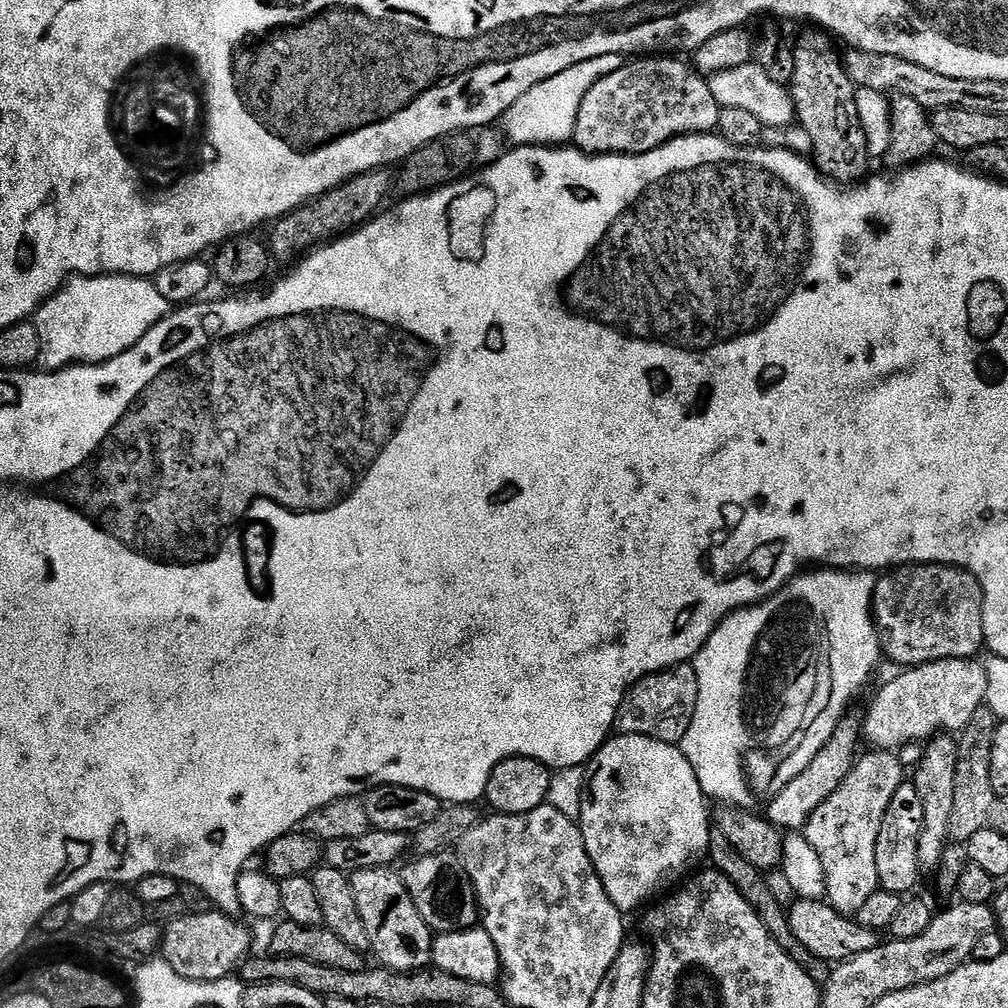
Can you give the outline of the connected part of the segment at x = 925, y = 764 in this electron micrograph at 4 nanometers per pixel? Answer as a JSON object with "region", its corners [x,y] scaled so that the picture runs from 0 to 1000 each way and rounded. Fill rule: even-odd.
{"region":[[[930,728],[920,735],[917,751],[912,761],[908,763],[907,777],[915,795],[915,827],[911,827],[911,855],[918,866],[928,866],[929,860],[937,846],[937,840],[942,835],[942,807],[946,800],[946,764],[950,764],[950,744],[952,743],[949,731],[944,728]]]}

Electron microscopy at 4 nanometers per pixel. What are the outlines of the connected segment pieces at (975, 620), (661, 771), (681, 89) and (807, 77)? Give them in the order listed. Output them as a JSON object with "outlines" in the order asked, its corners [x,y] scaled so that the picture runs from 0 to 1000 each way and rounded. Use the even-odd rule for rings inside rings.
{"outlines":[[[[898,560],[895,563],[881,565],[869,576],[865,590],[865,613],[873,633],[873,646],[887,658],[897,663],[922,659],[932,655],[962,655],[971,643],[977,642],[974,621],[976,590],[968,572],[954,563],[939,560]]],[[[611,728],[587,749],[581,759],[573,816],[581,835],[581,847],[585,847],[585,855],[589,855],[589,863],[593,863],[593,871],[597,871],[601,887],[605,887],[605,895],[609,895],[615,905],[626,907],[630,901],[638,902],[644,895],[658,890],[691,860],[689,857],[694,852],[699,852],[704,827],[708,824],[701,797],[688,760],[685,760],[679,745],[670,738],[640,730]]],[[[643,54],[638,58],[627,58],[618,63],[613,69],[609,69],[609,73],[601,73],[601,77],[597,77],[593,81],[589,81],[589,85],[585,85],[585,89],[581,89],[581,97],[577,97],[577,101],[573,105],[573,117],[569,121],[569,133],[566,142],[575,150],[583,155],[632,155],[633,153],[641,153],[653,149],[659,143],[664,143],[667,139],[673,138],[674,135],[697,135],[706,133],[711,130],[713,125],[714,103],[708,101],[708,93],[704,93],[704,85],[701,78],[691,71],[686,63],[671,60],[667,54]]],[[[802,30],[794,36],[794,41],[789,41],[788,51],[788,77],[784,84],[786,99],[790,102],[790,119],[793,126],[804,133],[804,145],[806,146],[804,155],[808,160],[811,171],[814,175],[828,181],[833,185],[844,185],[856,180],[862,174],[861,146],[859,145],[859,135],[855,133],[851,113],[849,109],[849,84],[843,81],[843,77],[837,69],[837,61],[834,53],[825,49],[827,40],[824,35],[813,30]]]]}

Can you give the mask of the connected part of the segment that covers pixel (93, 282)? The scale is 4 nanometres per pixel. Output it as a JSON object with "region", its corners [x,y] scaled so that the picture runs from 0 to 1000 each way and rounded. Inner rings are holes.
{"region":[[[75,274],[68,277],[36,309],[34,320],[38,327],[39,364],[46,369],[56,369],[73,361],[104,361],[109,355],[117,355],[117,351],[129,347],[129,343],[164,317],[168,309],[168,300],[157,292],[154,281],[141,274]]]}

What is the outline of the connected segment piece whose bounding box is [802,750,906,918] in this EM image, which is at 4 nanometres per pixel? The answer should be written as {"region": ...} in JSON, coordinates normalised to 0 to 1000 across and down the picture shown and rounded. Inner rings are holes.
{"region":[[[861,744],[854,749],[843,768],[804,808],[802,818],[796,827],[812,843],[815,851],[815,863],[819,863],[819,893],[827,903],[842,911],[848,910],[865,887],[873,881],[871,859],[869,858],[869,840],[871,823],[875,823],[875,812],[879,812],[879,800],[887,792],[887,784],[898,777],[899,762],[893,758],[890,747],[885,744]]]}

